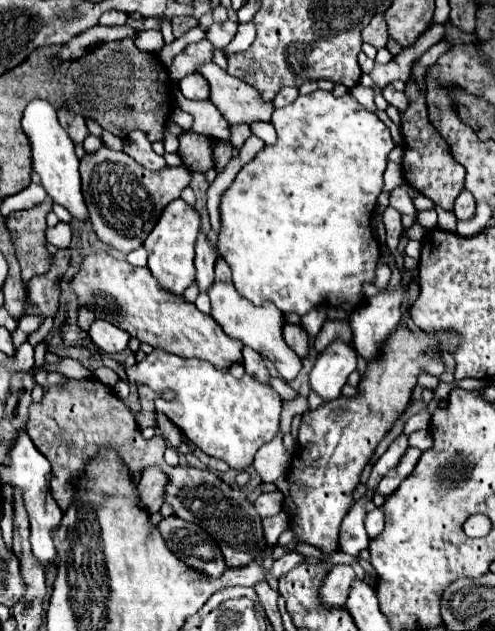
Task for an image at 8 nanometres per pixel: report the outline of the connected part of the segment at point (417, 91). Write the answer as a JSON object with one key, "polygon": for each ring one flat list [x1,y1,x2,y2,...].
{"polygon":[[441,41,435,43,423,57,419,57,413,65,413,73,405,85,405,97,409,99,409,107,401,111,401,133,405,139,405,155,403,155,403,177,405,181,425,197,429,197,435,205,443,207,445,211,453,211,453,203,463,191,465,183,465,167,461,167,455,157,451,155,451,149,445,141,445,137,439,133,439,129,431,123,427,113,427,101,425,101,425,75,431,65,437,63,437,57,449,49,449,43]]}

